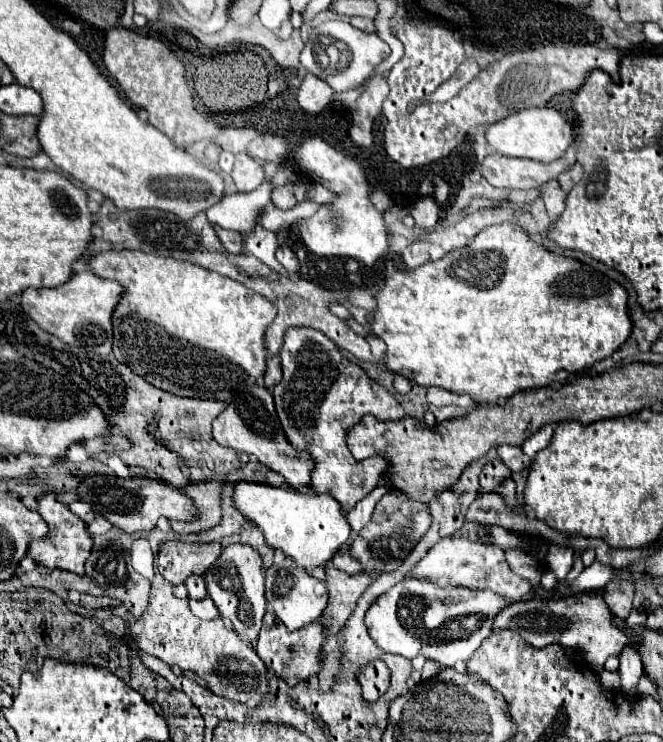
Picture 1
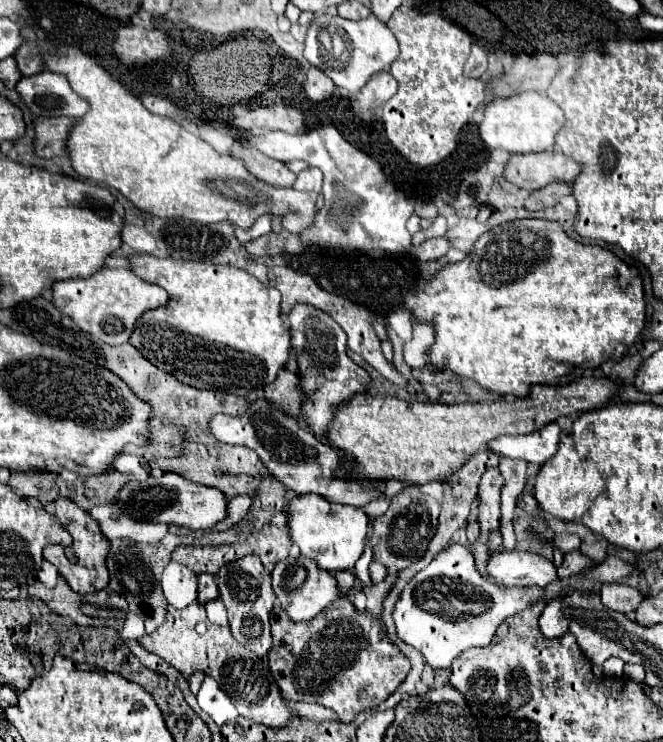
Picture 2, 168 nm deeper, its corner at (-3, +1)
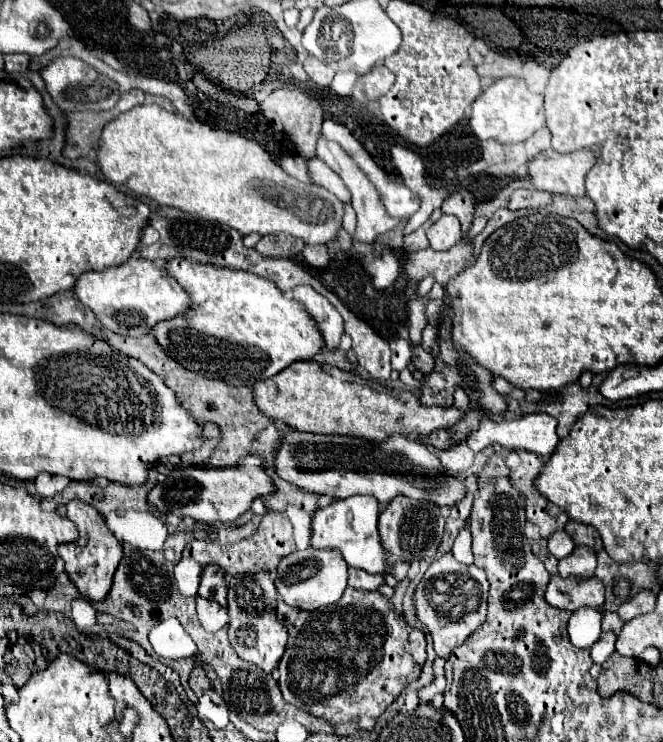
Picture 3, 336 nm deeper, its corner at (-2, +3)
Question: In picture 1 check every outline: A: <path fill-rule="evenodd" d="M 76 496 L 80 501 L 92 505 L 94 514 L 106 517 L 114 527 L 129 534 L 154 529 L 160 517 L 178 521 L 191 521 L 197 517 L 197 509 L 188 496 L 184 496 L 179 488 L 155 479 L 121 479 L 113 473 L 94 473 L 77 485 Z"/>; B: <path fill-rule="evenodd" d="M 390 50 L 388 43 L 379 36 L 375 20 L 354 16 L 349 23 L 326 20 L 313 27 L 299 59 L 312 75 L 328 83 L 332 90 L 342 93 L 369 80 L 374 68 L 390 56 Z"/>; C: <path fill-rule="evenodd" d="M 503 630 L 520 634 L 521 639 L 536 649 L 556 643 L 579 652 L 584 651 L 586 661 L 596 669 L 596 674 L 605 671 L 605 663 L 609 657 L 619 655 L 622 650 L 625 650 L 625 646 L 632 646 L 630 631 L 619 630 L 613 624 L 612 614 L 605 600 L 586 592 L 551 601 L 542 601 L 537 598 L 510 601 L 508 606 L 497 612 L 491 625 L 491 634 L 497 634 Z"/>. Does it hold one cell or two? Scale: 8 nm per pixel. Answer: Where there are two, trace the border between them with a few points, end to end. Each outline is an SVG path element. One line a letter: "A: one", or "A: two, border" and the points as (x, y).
A: one
B: two, border (349, 22), (366, 32), (377, 33)
C: one

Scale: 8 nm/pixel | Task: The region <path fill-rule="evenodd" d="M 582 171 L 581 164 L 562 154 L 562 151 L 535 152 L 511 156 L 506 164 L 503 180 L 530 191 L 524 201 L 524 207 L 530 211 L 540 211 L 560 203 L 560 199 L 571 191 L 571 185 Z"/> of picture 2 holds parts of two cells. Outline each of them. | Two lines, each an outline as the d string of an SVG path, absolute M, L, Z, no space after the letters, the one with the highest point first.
M555 149L511 156L503 180L515 184L518 189L536 191L555 182L571 186L581 171L579 162Z
M555 182L540 190L530 191L524 201L524 207L530 211L540 211L560 203L560 199L571 191L571 186L562 182Z

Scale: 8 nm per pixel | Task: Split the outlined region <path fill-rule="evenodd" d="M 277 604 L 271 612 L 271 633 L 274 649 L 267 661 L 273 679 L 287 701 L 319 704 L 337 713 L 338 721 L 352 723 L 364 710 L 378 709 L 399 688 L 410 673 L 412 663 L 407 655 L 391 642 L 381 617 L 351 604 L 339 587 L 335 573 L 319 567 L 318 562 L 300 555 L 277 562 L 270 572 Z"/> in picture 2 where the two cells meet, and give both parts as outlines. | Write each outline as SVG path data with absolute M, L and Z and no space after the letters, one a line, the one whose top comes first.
M300 555L277 562L270 572L272 588L275 591L277 604L283 607L294 622L308 622L331 605L331 602L342 597L345 592L339 587L335 573L319 567L318 562Z
M344 595L308 622L294 622L280 604L274 605L270 617L274 649L267 661L273 679L287 701L319 704L337 713L338 721L352 723L364 710L378 709L399 688L410 673L412 663L407 655L391 642L381 617L373 616L367 609L361 610L351 604Z

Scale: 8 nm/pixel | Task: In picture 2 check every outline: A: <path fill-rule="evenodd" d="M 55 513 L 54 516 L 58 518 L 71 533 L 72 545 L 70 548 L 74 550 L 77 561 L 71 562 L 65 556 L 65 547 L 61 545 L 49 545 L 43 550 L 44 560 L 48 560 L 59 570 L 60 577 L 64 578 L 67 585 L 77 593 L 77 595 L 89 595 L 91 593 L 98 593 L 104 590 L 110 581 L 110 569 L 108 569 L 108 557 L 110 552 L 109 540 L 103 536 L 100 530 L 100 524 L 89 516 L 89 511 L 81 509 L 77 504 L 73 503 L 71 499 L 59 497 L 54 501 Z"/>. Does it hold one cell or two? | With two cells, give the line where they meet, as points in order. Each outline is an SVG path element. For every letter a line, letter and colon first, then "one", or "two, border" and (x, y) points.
A: one

